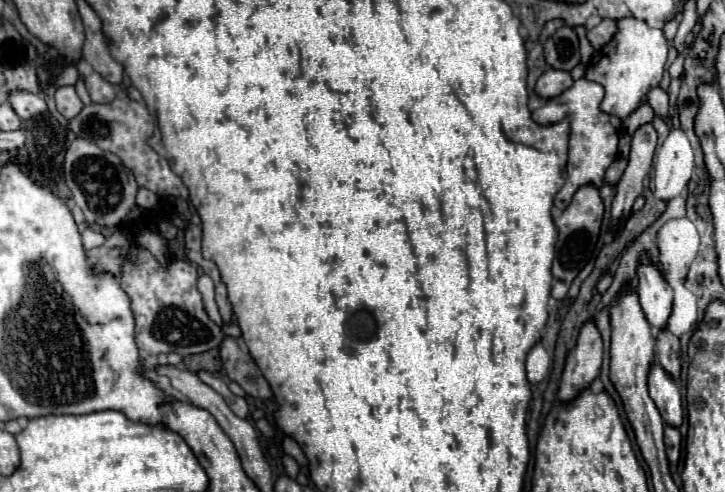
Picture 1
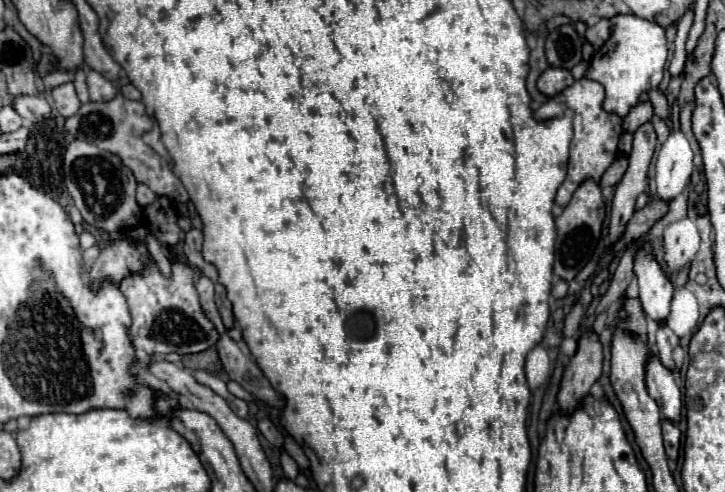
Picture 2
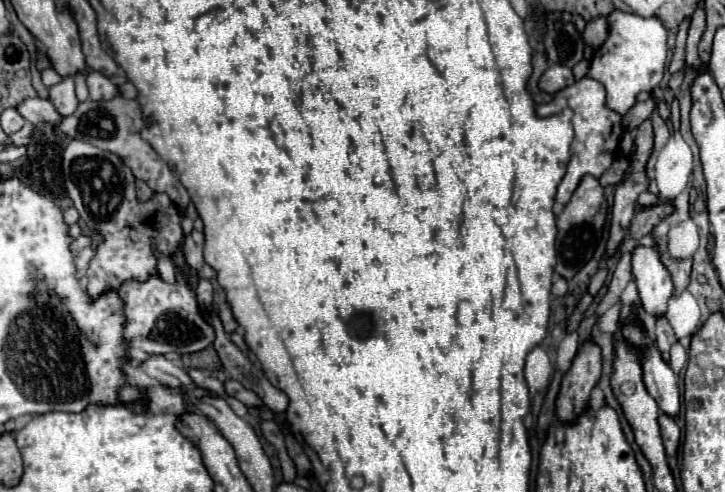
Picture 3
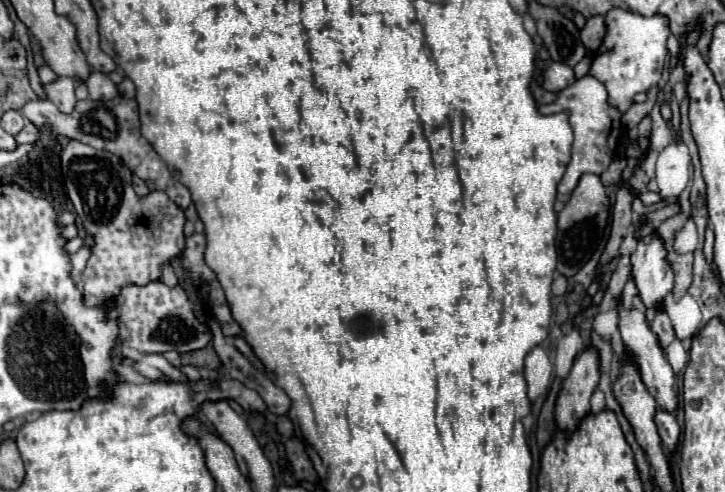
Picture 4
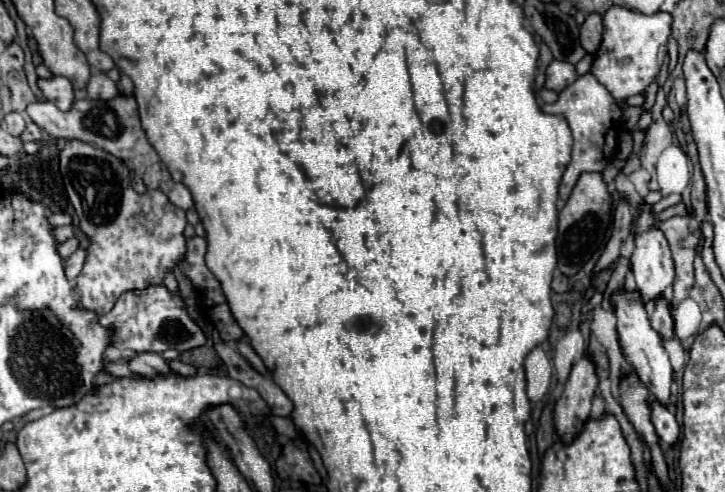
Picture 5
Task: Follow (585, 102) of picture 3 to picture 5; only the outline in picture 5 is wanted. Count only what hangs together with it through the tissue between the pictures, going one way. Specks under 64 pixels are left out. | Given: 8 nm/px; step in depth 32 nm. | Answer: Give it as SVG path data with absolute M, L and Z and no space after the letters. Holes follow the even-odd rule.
M588 72L584 76L578 76L574 84L564 88L558 94L558 100L554 104L544 104L542 110L546 114L564 116L572 130L572 136L574 136L572 162L568 164L568 168L562 176L562 184L560 184L560 198L568 200L568 196L582 172L602 172L608 164L608 158L612 158L612 152L616 148L616 138L620 134L622 108L618 108L612 94ZM604 120L606 120L606 126L604 126Z

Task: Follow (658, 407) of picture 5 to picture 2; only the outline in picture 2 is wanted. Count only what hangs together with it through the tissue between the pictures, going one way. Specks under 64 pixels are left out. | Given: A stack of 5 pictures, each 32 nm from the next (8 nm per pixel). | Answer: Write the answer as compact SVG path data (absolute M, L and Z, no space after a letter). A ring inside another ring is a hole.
M662 418L662 436L664 436L664 448L666 448L666 456L678 456L678 448L680 448L680 430L674 422Z

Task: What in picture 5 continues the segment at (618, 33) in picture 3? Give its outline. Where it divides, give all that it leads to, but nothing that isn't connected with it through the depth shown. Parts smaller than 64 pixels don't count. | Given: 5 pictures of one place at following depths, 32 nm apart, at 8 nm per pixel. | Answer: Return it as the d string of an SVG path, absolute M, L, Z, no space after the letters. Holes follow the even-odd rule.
M612 6L604 16L602 44L594 56L592 74L610 90L616 102L624 108L624 98L642 94L650 82L658 78L660 66L666 56L666 44L672 34L672 16L668 12L656 12L644 16L624 6Z

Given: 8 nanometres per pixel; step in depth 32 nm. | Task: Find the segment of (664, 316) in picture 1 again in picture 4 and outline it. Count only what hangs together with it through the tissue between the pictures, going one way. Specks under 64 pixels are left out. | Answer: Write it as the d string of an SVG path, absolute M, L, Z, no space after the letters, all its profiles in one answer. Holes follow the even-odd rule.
M652 232L650 240L638 240L632 254L632 274L646 308L656 308L674 286L674 272L666 260L664 240Z

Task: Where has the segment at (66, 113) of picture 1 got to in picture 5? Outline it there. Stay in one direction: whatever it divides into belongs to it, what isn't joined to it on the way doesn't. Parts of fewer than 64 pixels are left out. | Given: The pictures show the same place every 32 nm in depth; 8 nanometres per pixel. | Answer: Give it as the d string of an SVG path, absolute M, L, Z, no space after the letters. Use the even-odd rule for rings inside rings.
M52 76L52 78L38 78L38 88L42 90L44 98L54 102L60 110L70 110L74 102L74 88L70 80L64 76Z

